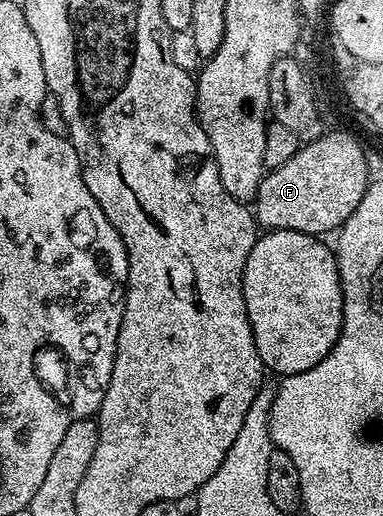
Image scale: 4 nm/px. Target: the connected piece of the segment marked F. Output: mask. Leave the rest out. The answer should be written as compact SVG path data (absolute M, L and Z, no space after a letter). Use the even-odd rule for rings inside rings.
M331 132L306 145L308 150L302 153L297 149L285 169L269 170L259 184L255 199L258 227L266 231L294 230L329 236L359 208L359 200L363 200L361 191L366 188L364 159L367 150L362 139L347 132Z

